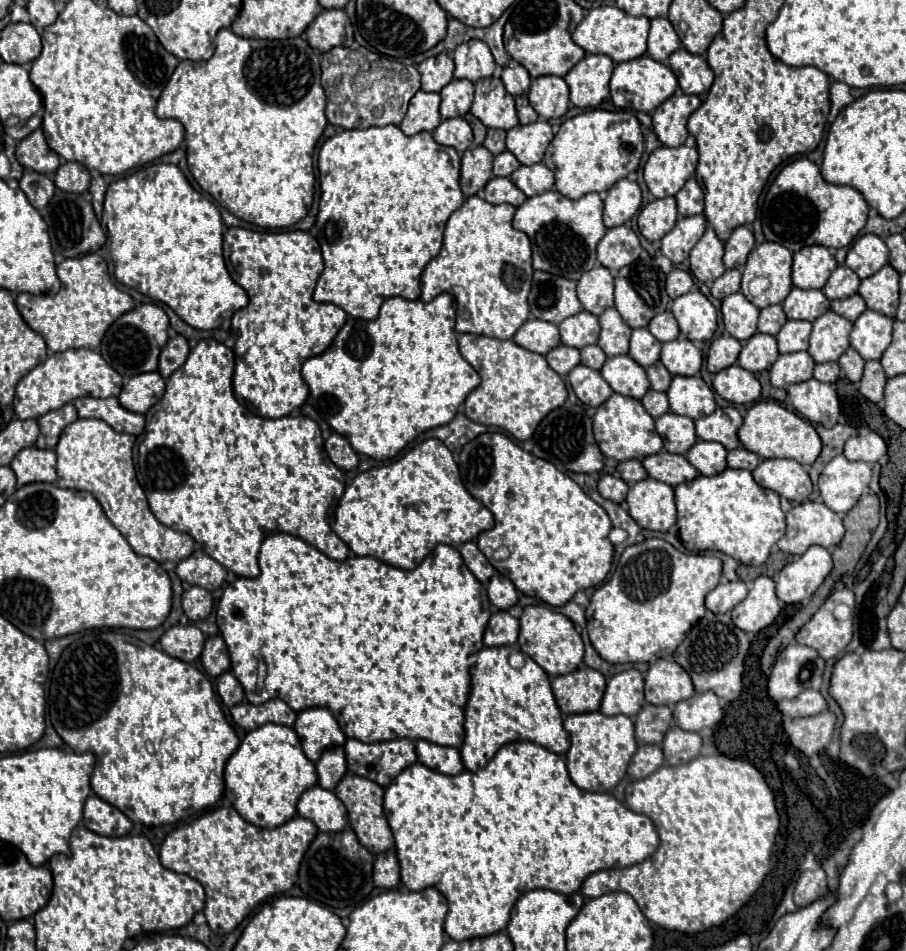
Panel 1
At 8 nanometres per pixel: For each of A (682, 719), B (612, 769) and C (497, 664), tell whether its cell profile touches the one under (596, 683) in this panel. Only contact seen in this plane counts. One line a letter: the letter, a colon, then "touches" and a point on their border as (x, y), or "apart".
A: apart
B: touches (581, 712)
C: touches (554, 698)

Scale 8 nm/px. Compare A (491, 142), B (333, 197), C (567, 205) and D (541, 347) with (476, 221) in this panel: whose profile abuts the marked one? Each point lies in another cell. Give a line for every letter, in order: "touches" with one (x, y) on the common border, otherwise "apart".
A: apart
B: touches (440, 248)
C: touches (526, 235)
D: touches (520, 326)

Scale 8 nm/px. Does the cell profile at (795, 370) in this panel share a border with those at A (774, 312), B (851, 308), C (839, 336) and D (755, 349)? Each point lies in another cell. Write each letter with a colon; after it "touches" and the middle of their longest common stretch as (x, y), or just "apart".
A: apart
B: apart
C: touches (811, 356)
D: touches (774, 362)

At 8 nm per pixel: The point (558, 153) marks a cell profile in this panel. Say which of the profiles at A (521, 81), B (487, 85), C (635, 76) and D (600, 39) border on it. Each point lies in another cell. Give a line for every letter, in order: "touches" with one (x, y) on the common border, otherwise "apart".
A: apart
B: apart
C: touches (625, 108)
D: apart

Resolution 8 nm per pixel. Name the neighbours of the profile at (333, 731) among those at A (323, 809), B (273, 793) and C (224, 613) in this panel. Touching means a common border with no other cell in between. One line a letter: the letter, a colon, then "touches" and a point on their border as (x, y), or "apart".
A: apart
B: touches (302, 746)
C: touches (330, 713)

